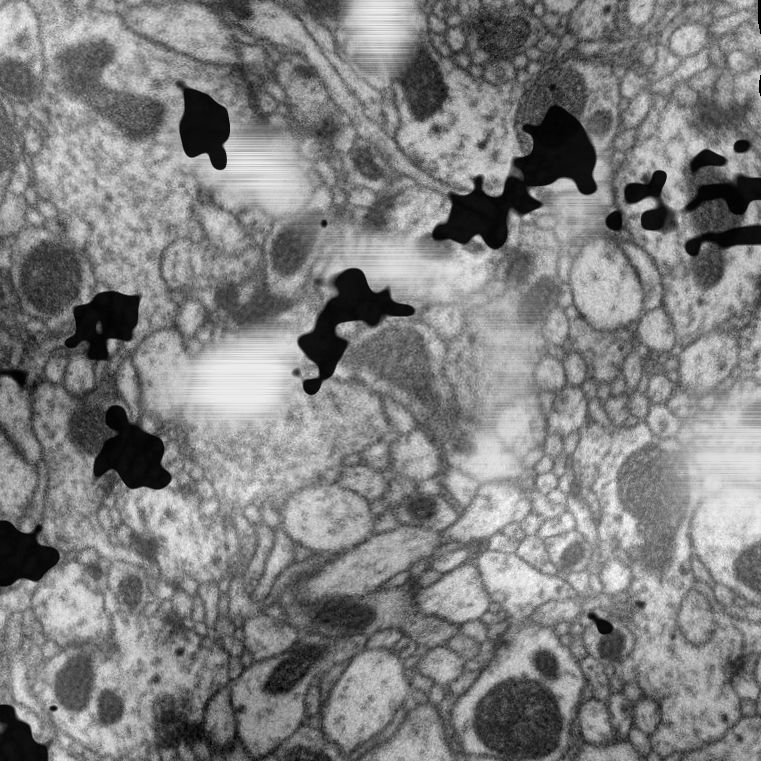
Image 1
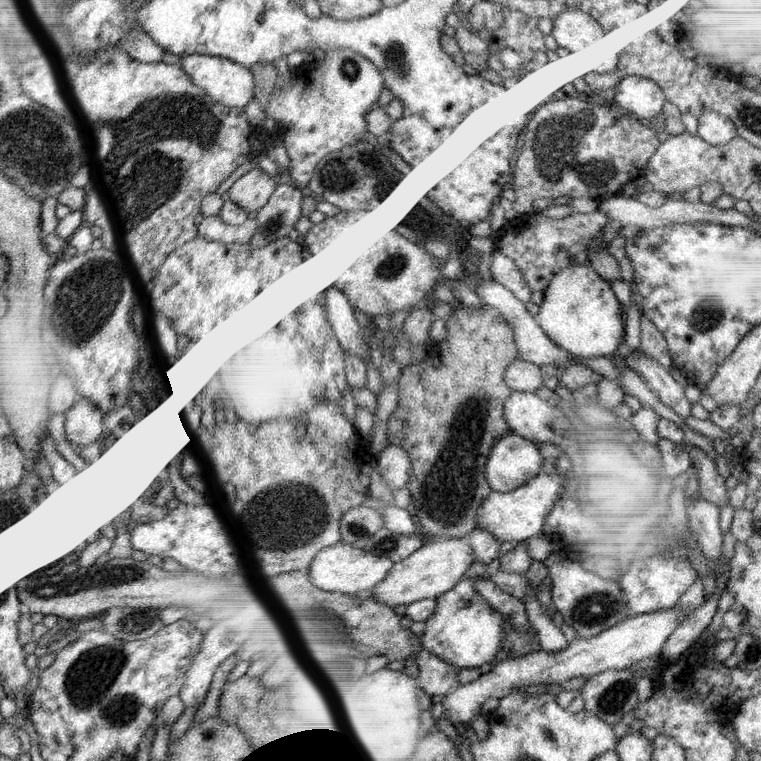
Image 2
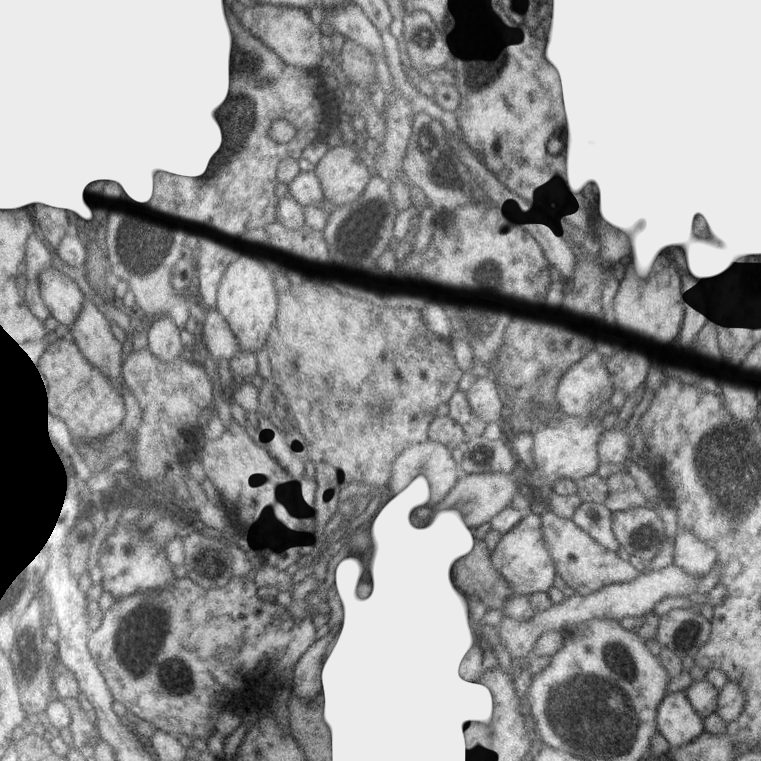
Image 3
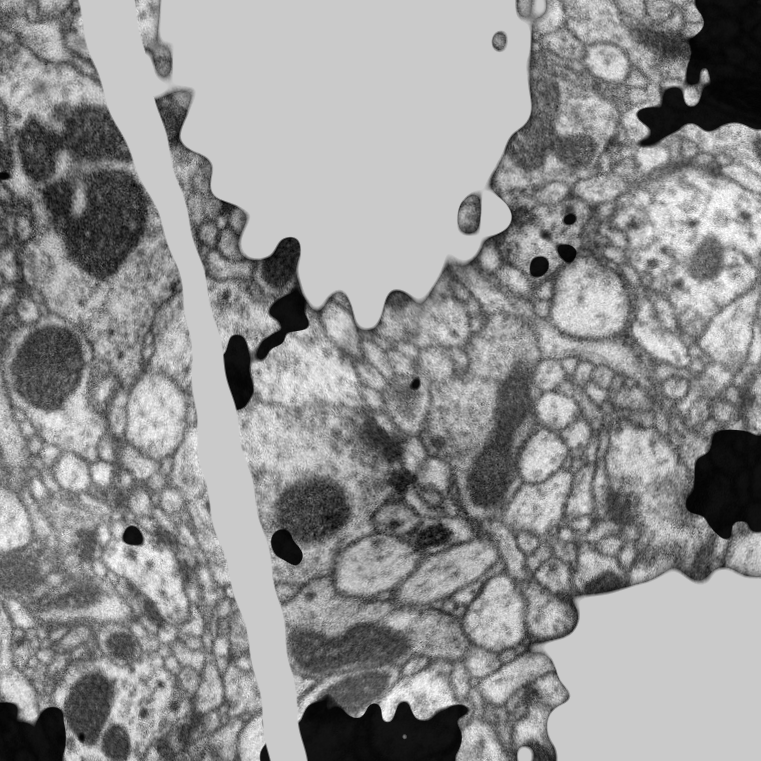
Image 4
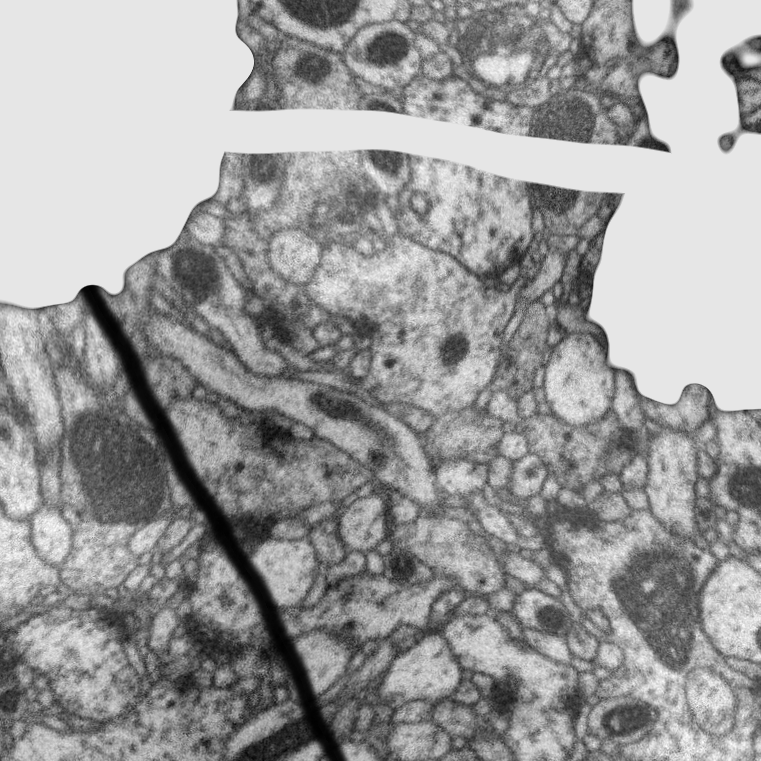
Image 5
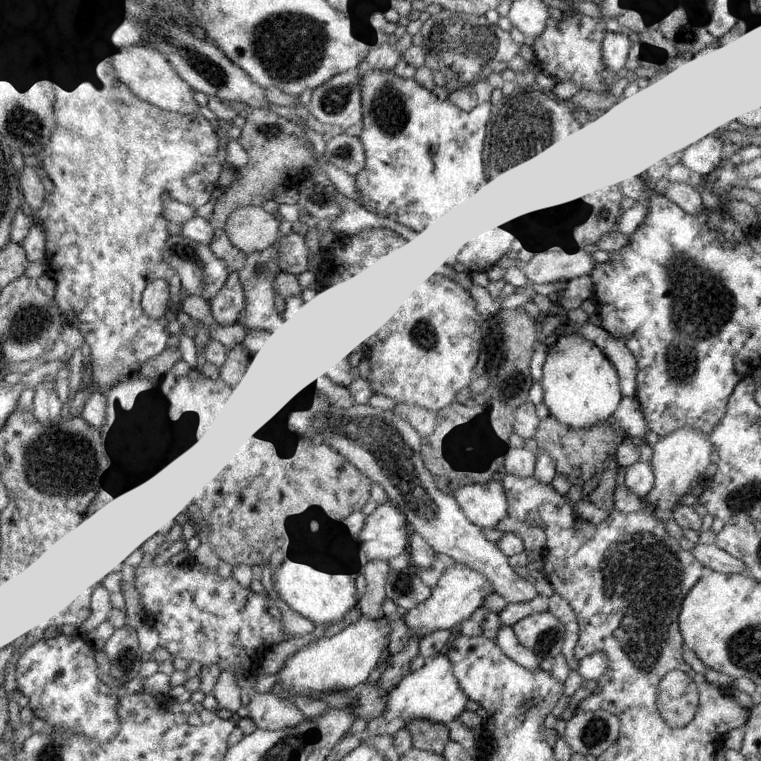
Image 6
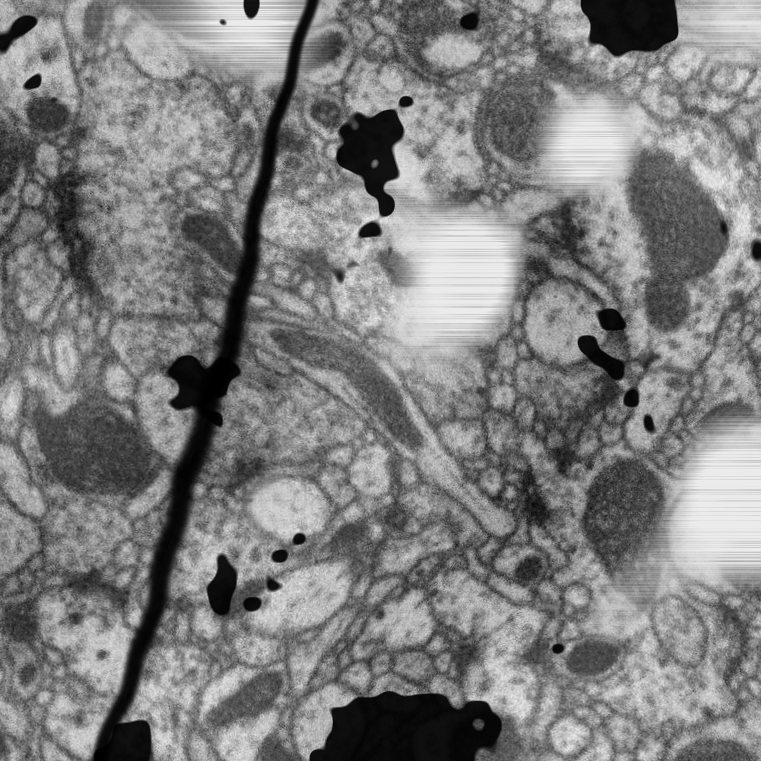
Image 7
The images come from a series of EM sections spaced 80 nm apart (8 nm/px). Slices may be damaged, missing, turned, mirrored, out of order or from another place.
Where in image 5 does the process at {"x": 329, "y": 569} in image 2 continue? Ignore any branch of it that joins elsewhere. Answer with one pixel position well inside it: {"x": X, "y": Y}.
{"x": 282, "y": 574}

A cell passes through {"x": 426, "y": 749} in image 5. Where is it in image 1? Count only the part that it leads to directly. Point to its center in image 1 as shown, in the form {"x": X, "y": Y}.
{"x": 445, "y": 667}

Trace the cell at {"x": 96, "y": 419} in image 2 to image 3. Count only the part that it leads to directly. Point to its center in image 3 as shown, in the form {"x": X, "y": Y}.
{"x": 164, "y": 339}

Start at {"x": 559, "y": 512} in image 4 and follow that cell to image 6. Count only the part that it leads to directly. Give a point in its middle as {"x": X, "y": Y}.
{"x": 461, "y": 590}

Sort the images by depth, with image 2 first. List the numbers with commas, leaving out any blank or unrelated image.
2, 4, 3, 1, 6, 7, 5

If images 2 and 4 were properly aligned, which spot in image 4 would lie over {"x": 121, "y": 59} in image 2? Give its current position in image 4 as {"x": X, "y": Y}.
{"x": 40, "y": 64}

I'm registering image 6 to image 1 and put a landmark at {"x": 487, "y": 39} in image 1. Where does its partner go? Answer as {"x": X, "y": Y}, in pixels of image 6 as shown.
{"x": 455, "y": 51}

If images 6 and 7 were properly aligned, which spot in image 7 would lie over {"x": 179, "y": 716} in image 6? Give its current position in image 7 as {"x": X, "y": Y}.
{"x": 161, "y": 649}

